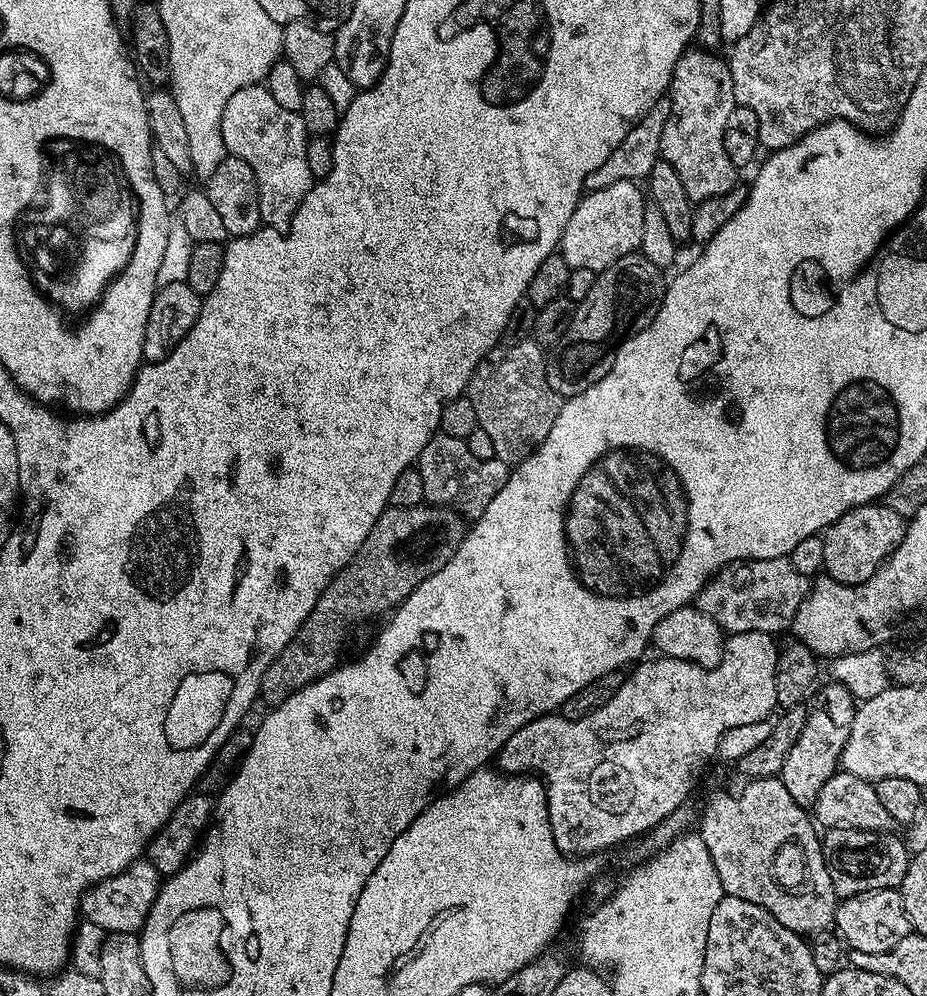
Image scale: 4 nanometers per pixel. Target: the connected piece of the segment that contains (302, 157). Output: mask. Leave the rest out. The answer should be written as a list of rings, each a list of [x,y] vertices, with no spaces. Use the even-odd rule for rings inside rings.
[[[263,83],[251,84],[238,90],[238,94],[234,94],[230,102],[226,102],[226,110],[222,110],[222,138],[225,153],[242,158],[242,162],[246,162],[250,170],[254,170],[261,221],[268,226],[287,225],[314,183],[310,166],[306,163],[306,146],[310,133],[299,112],[278,106],[278,102],[274,102],[274,94],[270,94]]]

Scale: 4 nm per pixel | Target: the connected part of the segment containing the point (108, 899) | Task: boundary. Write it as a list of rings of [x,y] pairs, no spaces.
[[[141,858],[114,878],[92,885],[81,900],[81,915],[105,933],[139,933],[160,892],[161,883],[162,877],[158,869],[146,858]]]

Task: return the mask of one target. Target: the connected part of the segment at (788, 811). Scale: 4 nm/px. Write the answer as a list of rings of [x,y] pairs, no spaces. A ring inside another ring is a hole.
[[[778,778],[757,779],[730,793],[734,794],[720,792],[714,795],[701,809],[698,818],[700,837],[714,861],[725,895],[762,906],[774,914],[782,926],[794,930],[799,936],[815,938],[827,933],[836,922],[838,897],[834,882],[830,882],[822,840],[813,817],[809,813],[807,816],[802,805],[790,798],[790,790],[786,790]]]

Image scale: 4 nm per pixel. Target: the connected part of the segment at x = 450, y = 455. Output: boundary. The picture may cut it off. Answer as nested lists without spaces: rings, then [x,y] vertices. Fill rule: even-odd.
[[[437,434],[426,442],[420,451],[418,467],[422,474],[422,490],[425,501],[429,505],[440,505],[450,508],[464,518],[479,518],[490,506],[492,496],[502,490],[508,480],[509,465],[502,461],[492,459],[482,461],[474,458],[467,449],[466,440],[459,440],[453,436]]]

